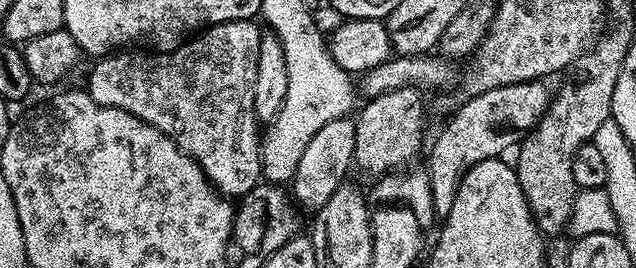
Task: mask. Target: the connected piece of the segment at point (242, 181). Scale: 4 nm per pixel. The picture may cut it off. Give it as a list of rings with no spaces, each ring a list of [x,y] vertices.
[[[253,20],[229,21],[203,28],[199,37],[183,40],[171,53],[118,51],[95,60],[90,73],[89,95],[96,103],[128,111],[168,135],[202,168],[210,184],[223,197],[241,199],[259,185],[262,177],[260,122],[254,116],[254,92],[263,30],[254,24]]]

